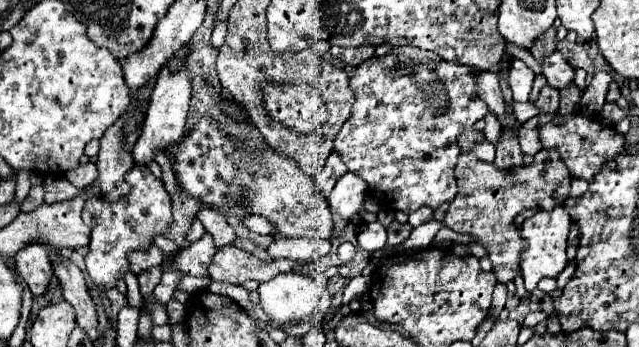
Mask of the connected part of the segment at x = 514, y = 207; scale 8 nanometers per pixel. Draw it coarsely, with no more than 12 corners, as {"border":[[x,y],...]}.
{"border":[[556,150],[500,170],[460,156],[444,224],[472,234],[502,284],[520,274],[522,210],[570,196]]}

